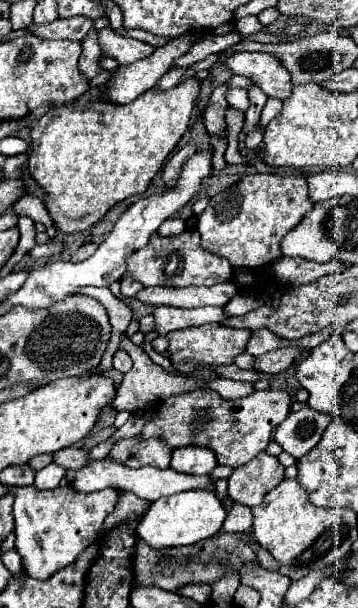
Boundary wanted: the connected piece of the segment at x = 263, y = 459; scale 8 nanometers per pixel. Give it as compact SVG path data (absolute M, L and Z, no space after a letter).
M259 452L249 464L239 466L229 476L227 494L237 504L257 506L263 502L265 494L273 490L283 480L285 466L279 464L275 456Z

